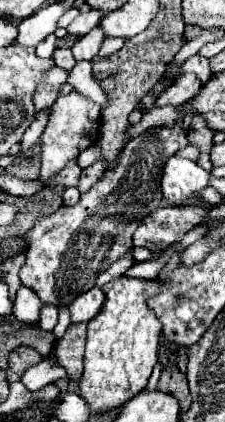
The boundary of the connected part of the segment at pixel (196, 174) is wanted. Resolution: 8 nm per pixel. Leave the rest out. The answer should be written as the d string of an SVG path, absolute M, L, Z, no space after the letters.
M172 156L164 164L162 194L164 194L164 198L174 200L174 204L188 202L188 198L194 192L206 188L206 184L208 184L208 172L202 170L192 160Z

